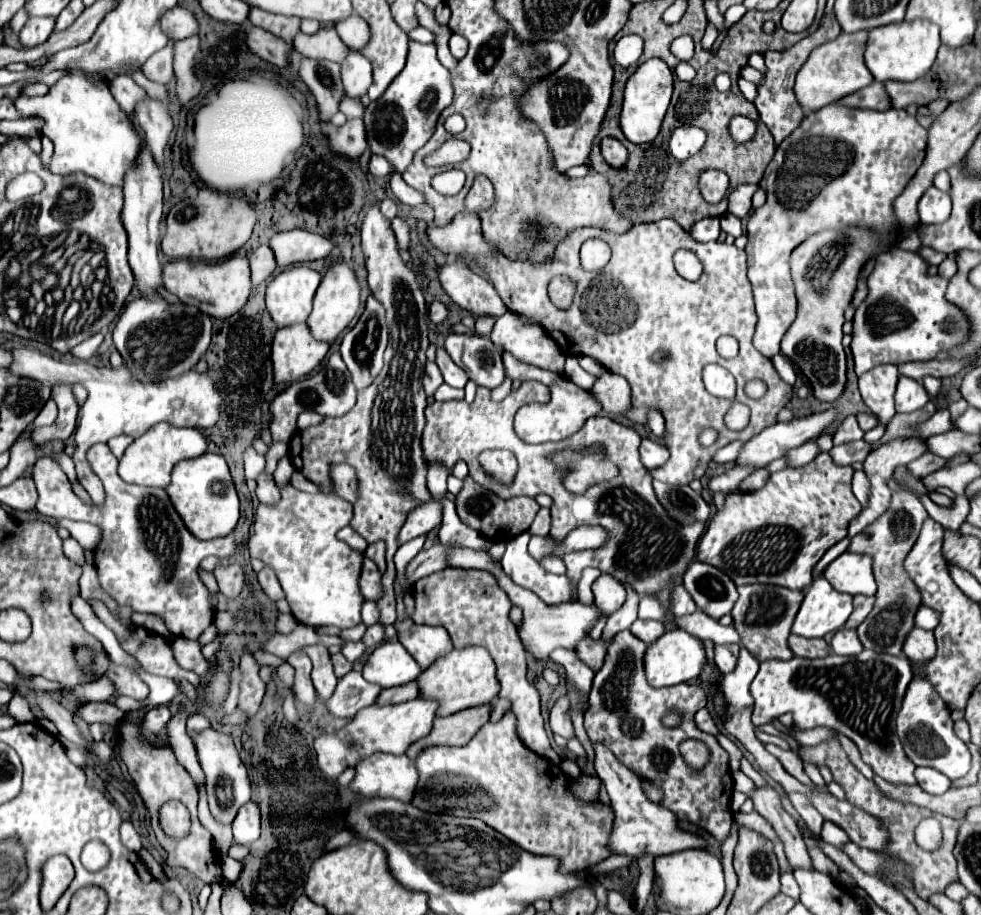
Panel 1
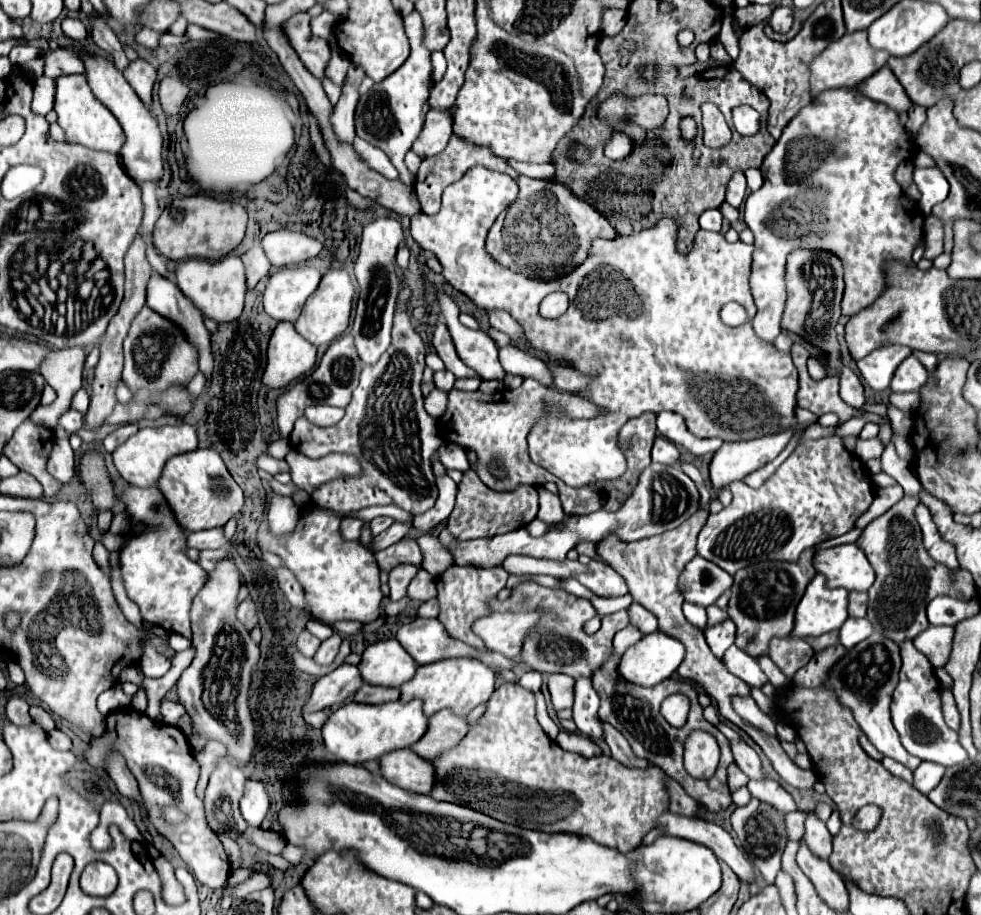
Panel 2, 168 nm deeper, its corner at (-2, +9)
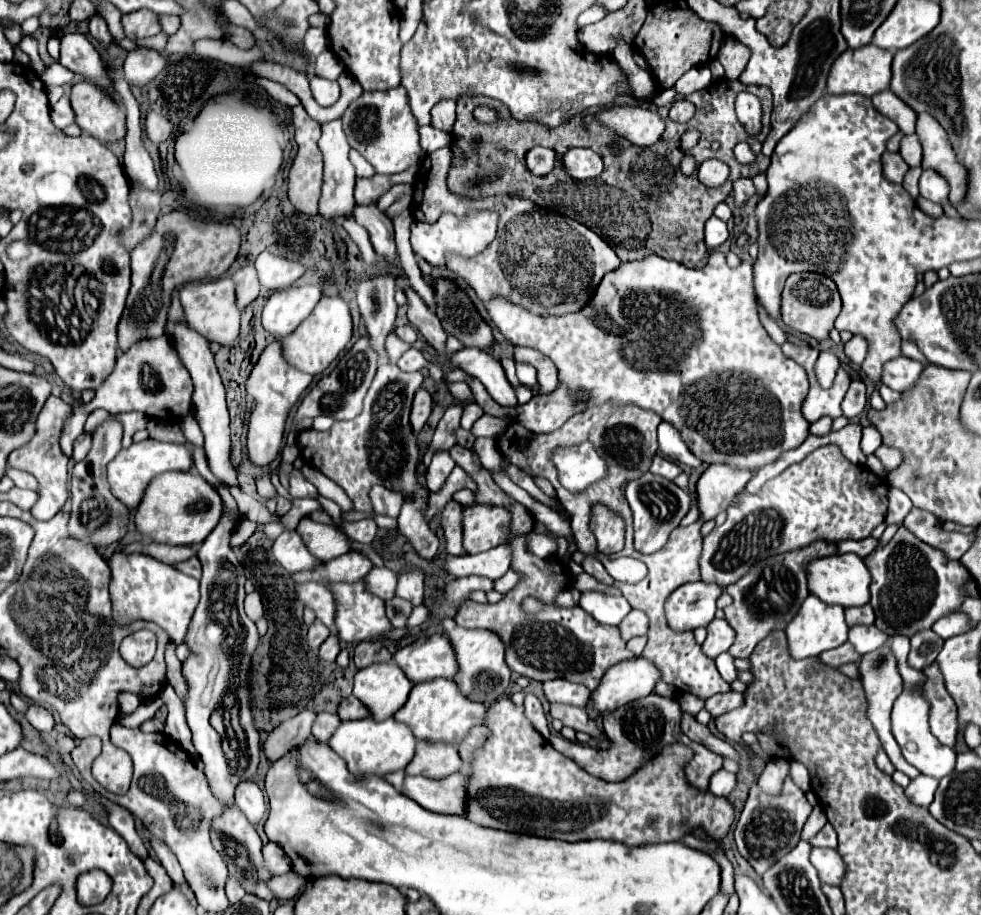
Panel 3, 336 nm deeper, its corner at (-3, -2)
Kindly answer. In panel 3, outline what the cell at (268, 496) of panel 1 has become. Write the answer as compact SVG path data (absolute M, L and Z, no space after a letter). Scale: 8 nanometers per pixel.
M282 532L272 546L272 554L276 562L284 566L288 572L300 572L300 570L314 570L318 564L322 564L316 556L312 556L302 538L296 532Z

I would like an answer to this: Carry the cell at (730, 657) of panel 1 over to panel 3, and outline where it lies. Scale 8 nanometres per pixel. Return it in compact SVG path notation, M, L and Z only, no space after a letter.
M714 618L708 626L708 636L706 636L706 642L702 644L702 650L710 656L710 658L716 658L718 654L726 652L732 642L734 642L734 630L730 628L730 624L726 620L720 620L720 618Z

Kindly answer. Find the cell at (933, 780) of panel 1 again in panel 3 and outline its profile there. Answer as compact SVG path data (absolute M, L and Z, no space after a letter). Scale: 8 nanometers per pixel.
M920 774L918 778L914 778L914 780L908 784L908 788L904 790L904 794L906 794L906 798L908 798L910 802L914 802L916 806L924 806L924 808L926 808L926 806L930 806L930 802L934 800L936 788L938 788L938 780Z

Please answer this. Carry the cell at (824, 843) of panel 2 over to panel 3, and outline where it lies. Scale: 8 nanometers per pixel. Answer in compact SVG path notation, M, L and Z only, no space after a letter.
M812 848L810 860L814 864L814 868L818 870L818 876L824 884L830 886L840 886L846 874L846 864L842 860L842 856L838 854L838 850L832 848Z

